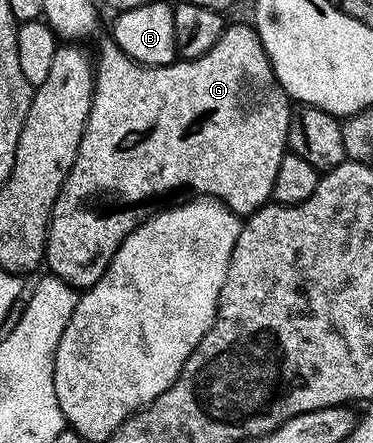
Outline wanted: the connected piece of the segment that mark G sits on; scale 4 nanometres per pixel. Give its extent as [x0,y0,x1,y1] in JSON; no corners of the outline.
[44,22,291,289]

